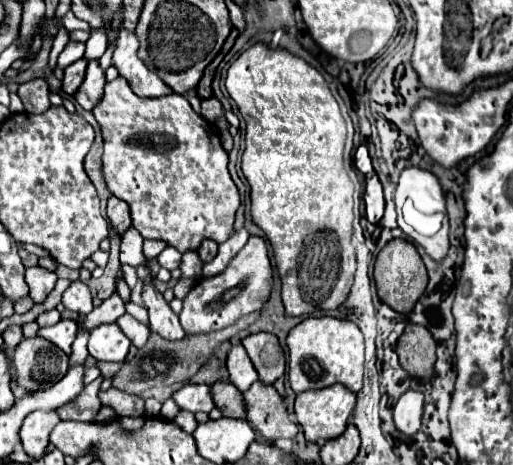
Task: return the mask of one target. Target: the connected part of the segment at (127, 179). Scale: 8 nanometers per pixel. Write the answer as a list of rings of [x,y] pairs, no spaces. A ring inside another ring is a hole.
[[[117,77],[113,79],[111,83],[105,85],[105,97],[101,99],[101,103],[93,109],[93,115],[101,127],[101,133],[103,133],[103,141],[105,141],[105,151],[103,151],[103,173],[105,173],[105,181],[107,181],[107,187],[111,189],[111,193],[119,199],[123,199],[129,209],[131,209],[131,219],[133,219],[133,227],[143,235],[143,239],[157,239],[157,241],[163,241],[171,247],[177,247],[179,253],[185,253],[185,251],[197,251],[201,241],[205,239],[213,239],[215,243],[225,243],[229,239],[229,235],[233,233],[233,221],[235,221],[235,211],[241,203],[241,197],[239,197],[239,191],[227,171],[227,163],[229,163],[229,157],[227,153],[223,151],[221,147],[221,141],[219,141],[219,131],[215,133],[213,125],[203,119],[201,115],[197,115],[189,101],[183,97],[183,95],[165,95],[165,97],[157,97],[157,99],[143,99],[143,97],[137,97],[129,83],[123,79],[123,77]]]

